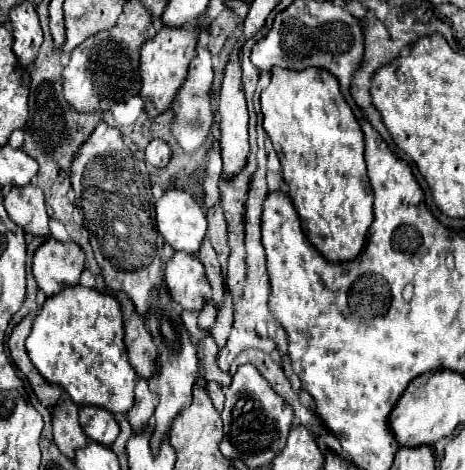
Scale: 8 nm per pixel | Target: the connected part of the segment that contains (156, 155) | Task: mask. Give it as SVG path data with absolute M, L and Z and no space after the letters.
M153 139L145 149L145 159L155 167L165 167L171 159L171 149L163 139Z

